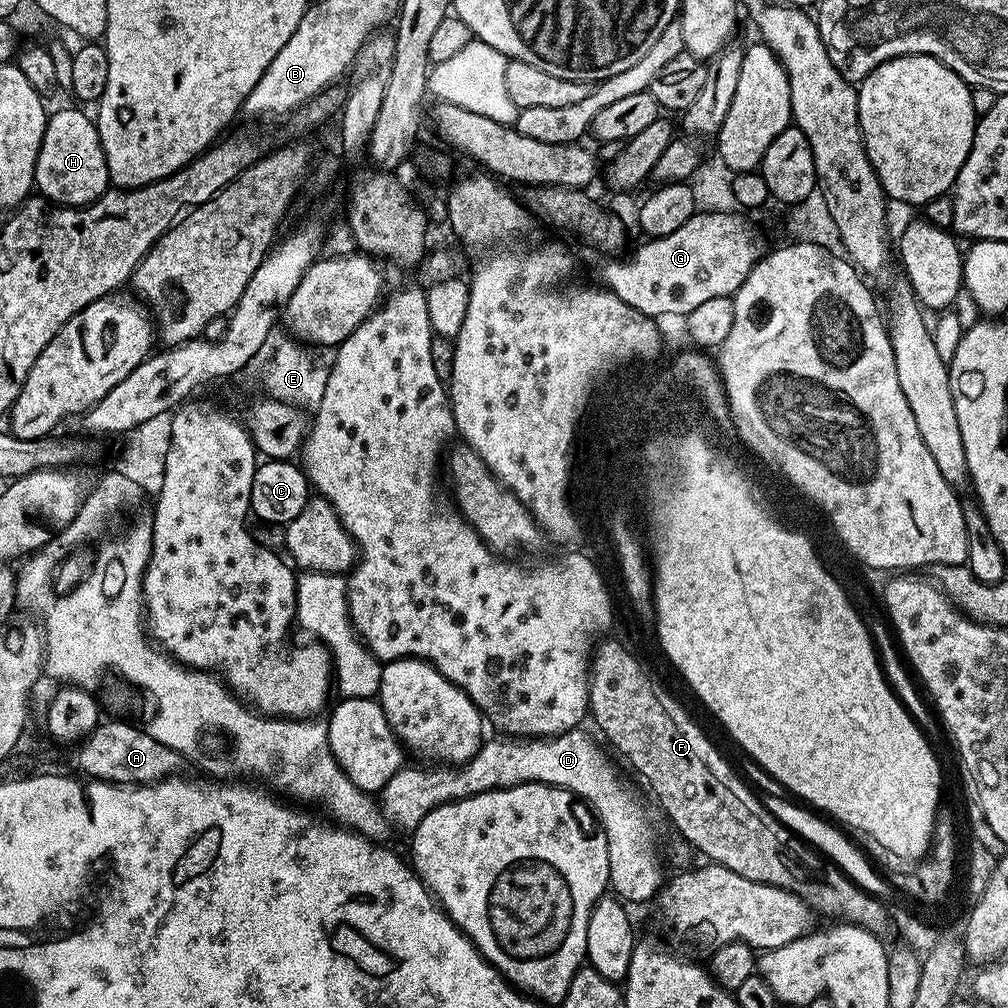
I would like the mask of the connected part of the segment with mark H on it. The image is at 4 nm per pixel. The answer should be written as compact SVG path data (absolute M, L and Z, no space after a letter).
M76 106L49 115L42 146L38 150L35 191L54 204L83 206L94 203L109 187L106 154L102 150L95 119L89 113L87 116L79 112Z

